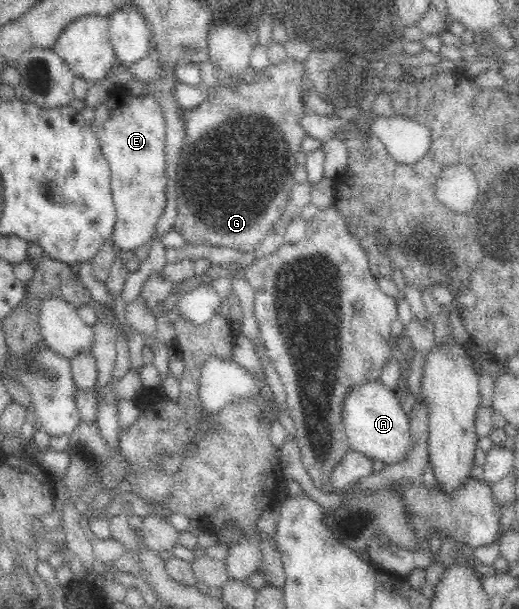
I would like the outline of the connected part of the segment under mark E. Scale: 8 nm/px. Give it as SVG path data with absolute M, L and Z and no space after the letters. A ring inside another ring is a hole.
M120 84L109 91L108 99L107 103L93 108L94 119L89 124L100 141L111 172L116 221L110 243L116 251L129 255L141 246L149 246L168 207L167 124L160 105L147 93L134 95Z

